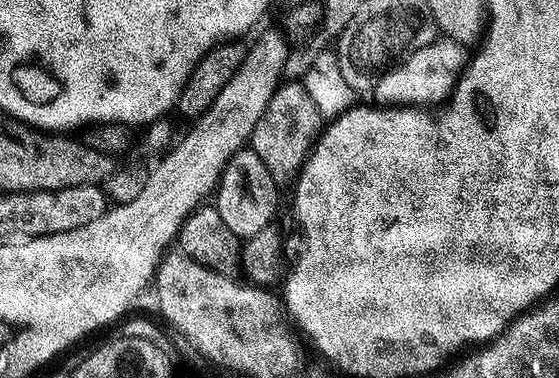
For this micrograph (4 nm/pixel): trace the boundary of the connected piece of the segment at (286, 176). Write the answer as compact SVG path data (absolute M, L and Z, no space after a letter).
M281 82L279 89L270 97L266 113L258 121L250 140L250 150L262 157L270 177L277 185L291 184L308 160L322 130L322 118L318 106L304 88L303 82Z

